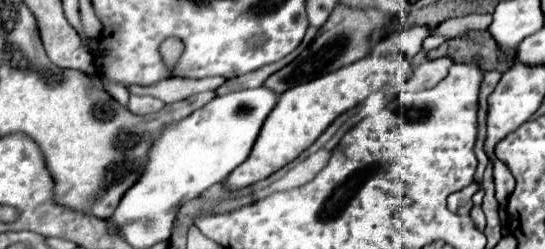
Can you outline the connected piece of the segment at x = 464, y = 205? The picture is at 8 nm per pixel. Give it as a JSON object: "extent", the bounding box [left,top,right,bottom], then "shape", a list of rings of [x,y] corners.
{"extent":[447,184,477,216],"shape":[[[471,184],[459,192],[453,192],[447,200],[447,208],[453,212],[453,214],[459,214],[459,216],[465,216],[469,214],[471,210],[471,196],[473,192],[477,192],[477,184]]]}

